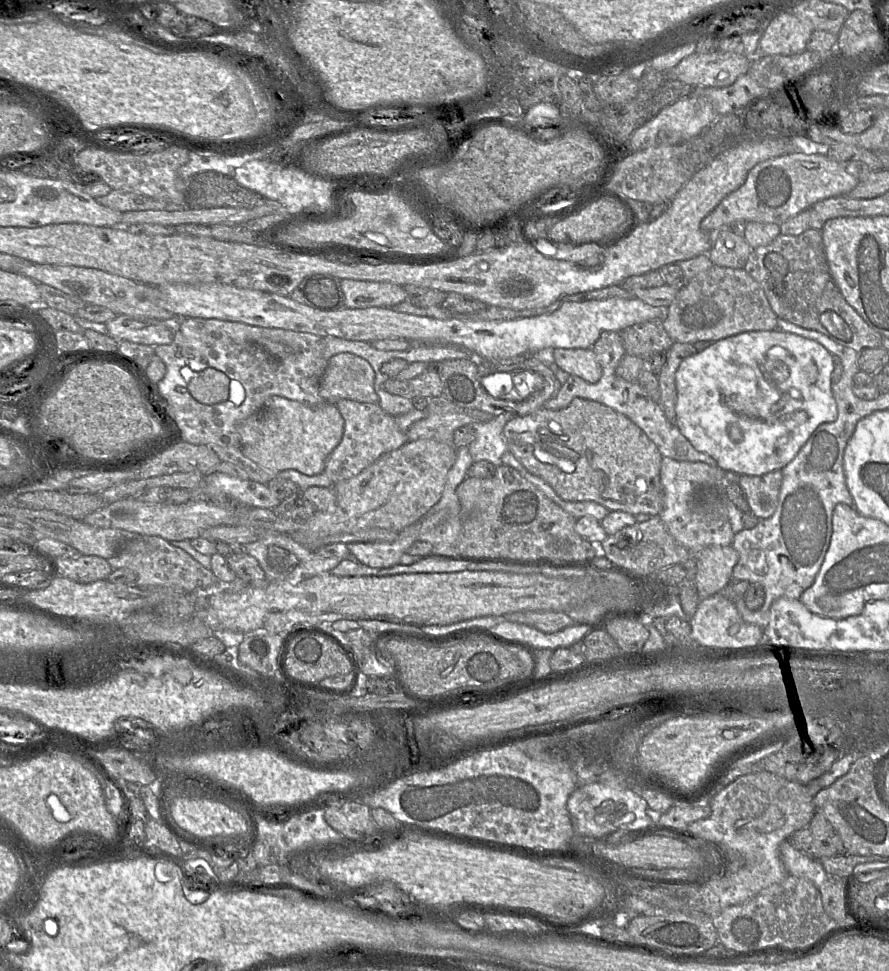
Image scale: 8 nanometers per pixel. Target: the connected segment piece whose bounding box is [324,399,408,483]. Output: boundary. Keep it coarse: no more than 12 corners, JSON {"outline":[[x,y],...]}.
{"outline":[[341,399],[341,442],[324,473],[337,483],[408,439],[379,404]]}

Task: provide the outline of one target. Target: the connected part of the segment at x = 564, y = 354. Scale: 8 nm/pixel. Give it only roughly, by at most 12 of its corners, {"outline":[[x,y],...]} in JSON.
{"outline":[[555,348],[555,363],[596,383],[602,367],[593,348]]}

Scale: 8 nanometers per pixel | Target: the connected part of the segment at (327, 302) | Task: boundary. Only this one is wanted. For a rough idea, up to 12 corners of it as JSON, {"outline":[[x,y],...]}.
{"outline":[[305,277],[290,297],[320,310],[345,307],[340,279]]}

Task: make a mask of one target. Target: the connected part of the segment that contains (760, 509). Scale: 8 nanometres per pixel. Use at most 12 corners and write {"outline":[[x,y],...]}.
{"outline":[[782,470],[739,475],[750,511],[771,517],[778,505]]}

